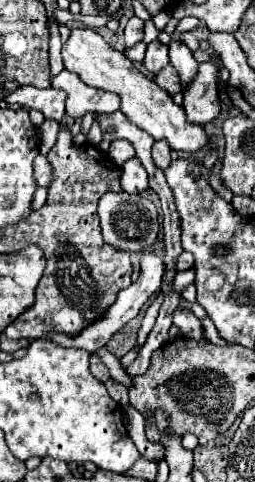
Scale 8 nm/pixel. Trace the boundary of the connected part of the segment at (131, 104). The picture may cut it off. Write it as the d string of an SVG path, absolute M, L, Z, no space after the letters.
M89 27L71 29L67 43L63 43L61 47L61 57L65 69L77 73L87 85L117 93L121 97L121 111L125 113L125 117L139 129L155 137L155 141L165 139L173 151L187 151L187 153L195 153L207 143L203 127L187 125L183 107L179 107L169 93L163 93L163 89L159 89L159 85L155 85L153 79L145 77L121 51L107 45L105 39L95 29Z

